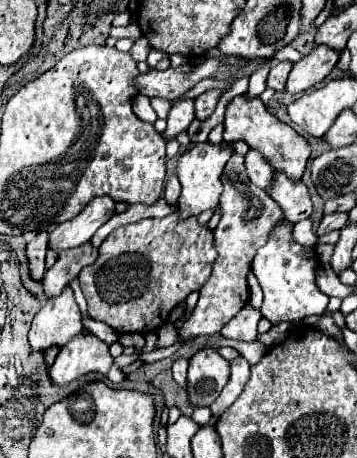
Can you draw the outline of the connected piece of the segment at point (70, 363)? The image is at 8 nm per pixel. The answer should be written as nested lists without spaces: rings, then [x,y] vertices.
[[[81,332],[60,349],[57,360],[51,366],[51,378],[55,384],[65,386],[87,372],[107,374],[113,366],[109,344],[101,342],[91,332]]]

